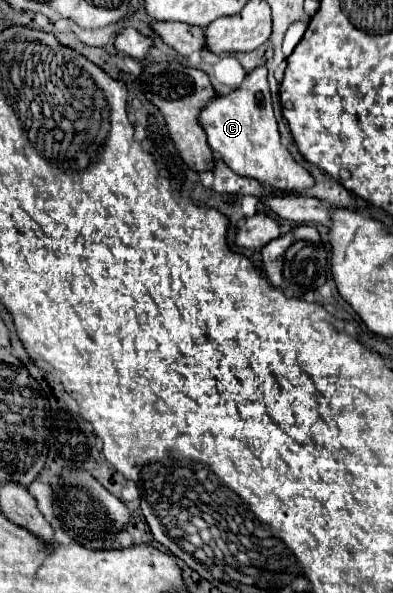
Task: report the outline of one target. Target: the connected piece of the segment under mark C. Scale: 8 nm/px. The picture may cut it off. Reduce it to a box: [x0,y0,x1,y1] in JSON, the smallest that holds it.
[199,67,313,191]

